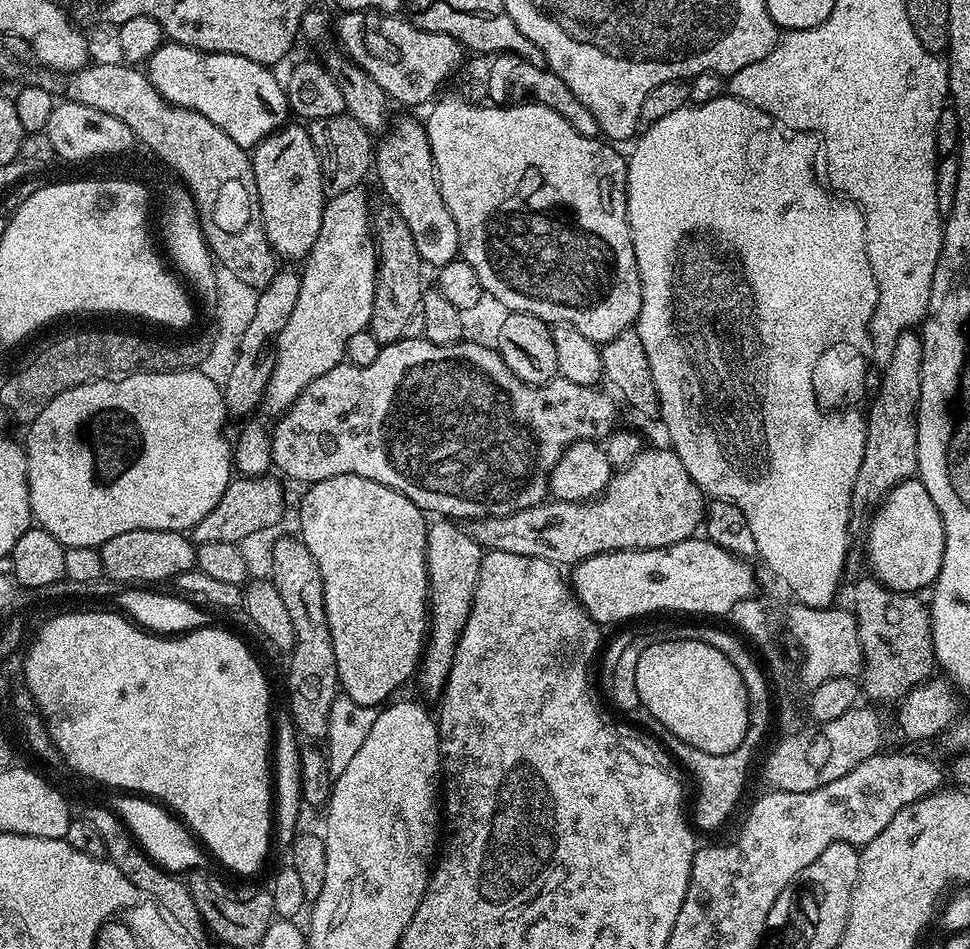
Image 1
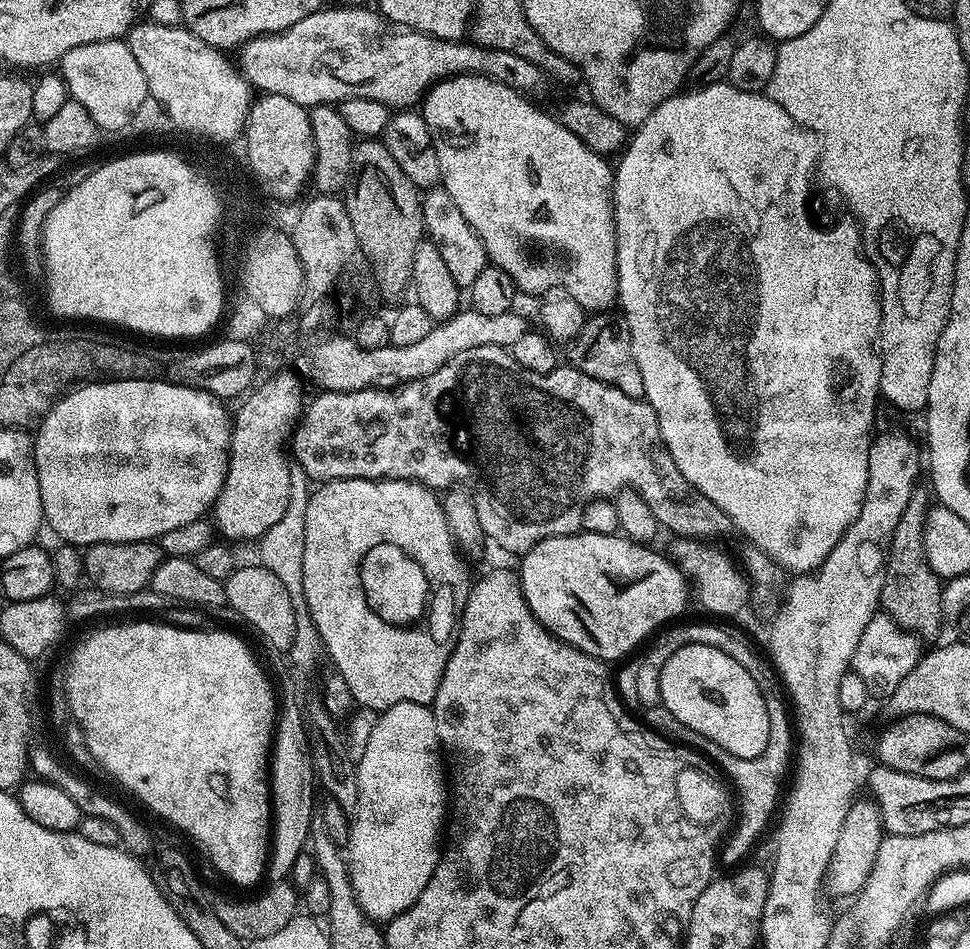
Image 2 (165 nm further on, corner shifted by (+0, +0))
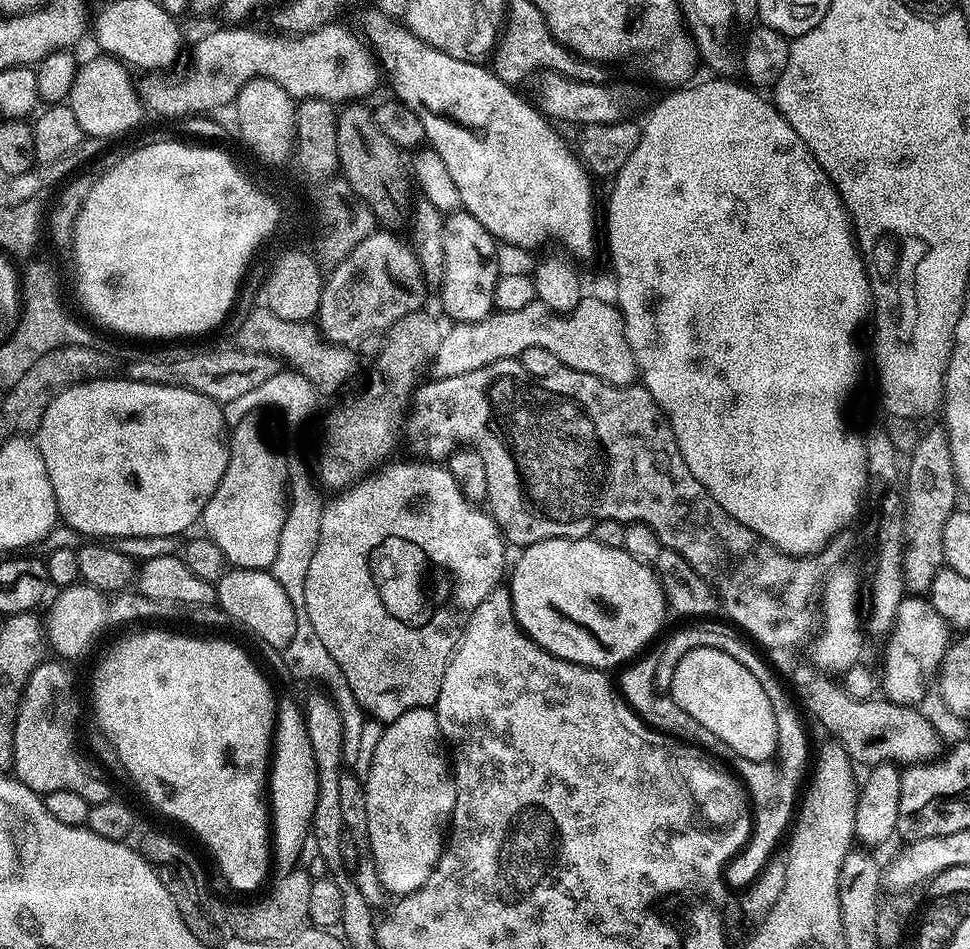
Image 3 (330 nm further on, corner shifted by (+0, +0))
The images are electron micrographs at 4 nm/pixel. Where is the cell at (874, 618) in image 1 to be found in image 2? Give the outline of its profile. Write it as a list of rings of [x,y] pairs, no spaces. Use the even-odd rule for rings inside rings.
[[[913,492],[906,510],[902,510],[902,518],[898,518],[898,526],[894,526],[892,541],[886,549],[884,581],[880,591],[880,608],[900,629],[924,642],[934,639],[940,632],[940,624],[945,623],[940,601],[942,580],[933,574],[924,557],[924,518],[930,507],[929,493],[925,492]]]

